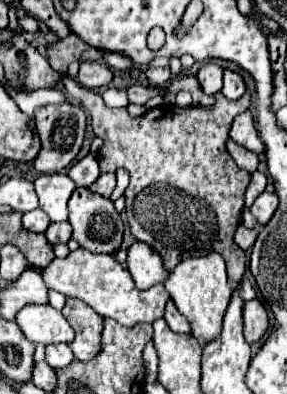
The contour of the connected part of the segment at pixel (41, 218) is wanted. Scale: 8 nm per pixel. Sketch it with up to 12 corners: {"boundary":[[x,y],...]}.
{"boundary":[[43,209],[23,215],[23,227],[45,233],[51,221]]}

